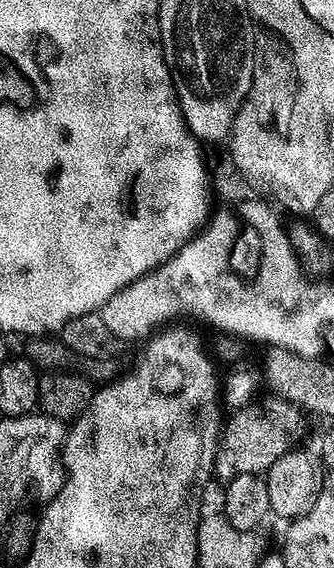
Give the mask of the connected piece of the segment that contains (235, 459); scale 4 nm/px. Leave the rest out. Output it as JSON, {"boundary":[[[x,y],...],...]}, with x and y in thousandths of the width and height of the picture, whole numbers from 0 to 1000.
{"boundary":[[[799,697],[799,706],[763,704],[725,720],[698,722],[689,736],[674,736],[650,769],[650,782],[635,806],[635,827],[665,850],[743,831],[793,835],[799,826],[862,796],[871,785],[868,768],[892,748],[895,722],[829,699]]]}

